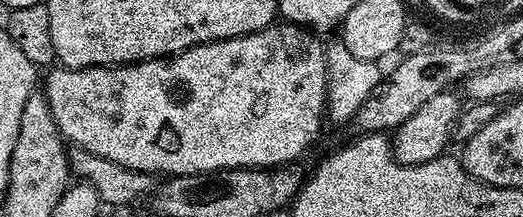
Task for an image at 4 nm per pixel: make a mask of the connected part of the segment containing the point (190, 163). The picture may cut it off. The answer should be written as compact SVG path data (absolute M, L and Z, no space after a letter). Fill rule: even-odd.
M277 21L268 27L264 27L261 31L256 31L250 35L240 35L234 39L220 39L214 43L200 43L195 45L191 49L186 51L180 51L174 55L164 55L161 59L144 59L138 63L122 63L120 67L84 67L83 69L75 69L74 67L63 67L60 65L54 66L52 70L48 72L49 75L45 79L43 84L43 90L47 97L47 105L51 109L51 113L55 117L55 123L59 130L61 130L62 136L72 146L82 147L87 149L91 153L95 153L99 157L107 157L107 161L115 161L115 165L123 165L127 169L132 171L147 171L150 173L156 173L163 175L161 177L176 177L179 175L200 175L206 171L222 171L228 167L259 167L262 169L268 169L271 167L283 167L286 165L296 164L297 158L312 145L317 139L317 134L321 131L321 115L326 114L327 111L327 76L325 74L325 55L324 55L325 44L314 32L297 26L296 23L290 23L288 21Z

